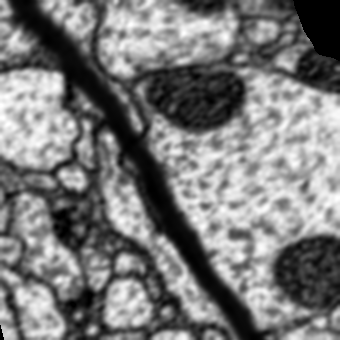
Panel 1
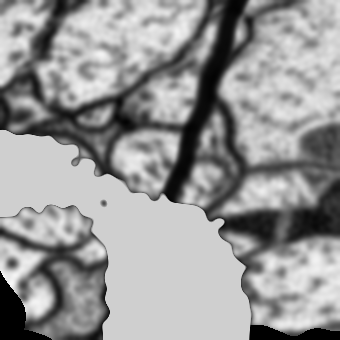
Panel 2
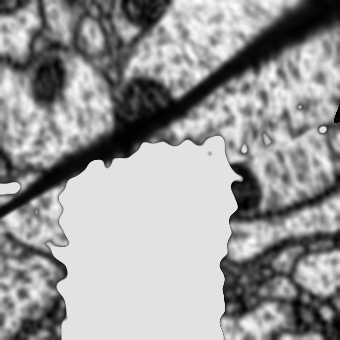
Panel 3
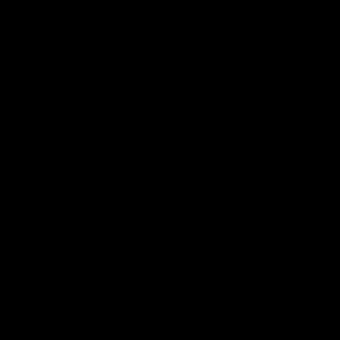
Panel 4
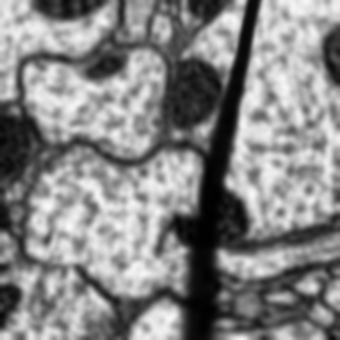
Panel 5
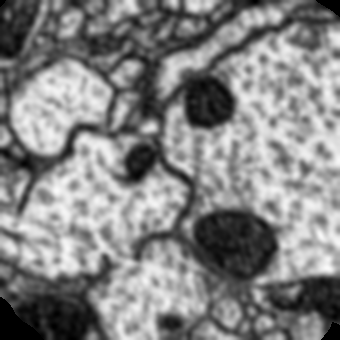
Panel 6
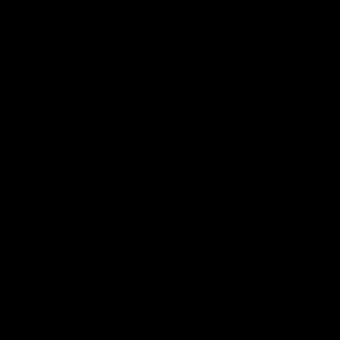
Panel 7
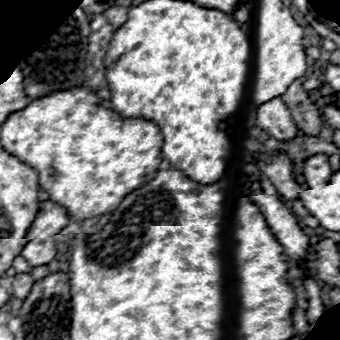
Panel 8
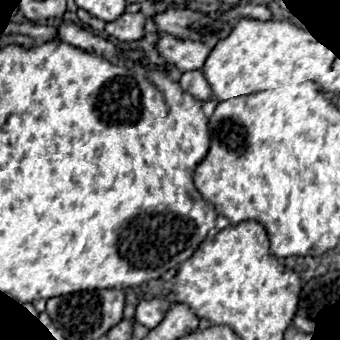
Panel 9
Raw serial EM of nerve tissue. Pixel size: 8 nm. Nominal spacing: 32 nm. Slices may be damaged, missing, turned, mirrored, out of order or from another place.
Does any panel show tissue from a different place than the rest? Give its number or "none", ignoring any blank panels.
2

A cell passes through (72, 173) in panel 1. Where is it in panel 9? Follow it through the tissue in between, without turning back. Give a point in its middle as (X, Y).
(187, 54)

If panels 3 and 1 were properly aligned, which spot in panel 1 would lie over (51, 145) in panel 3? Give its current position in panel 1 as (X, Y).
(130, 12)

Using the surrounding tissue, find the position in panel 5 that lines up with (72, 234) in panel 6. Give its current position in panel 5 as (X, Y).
(84, 219)

